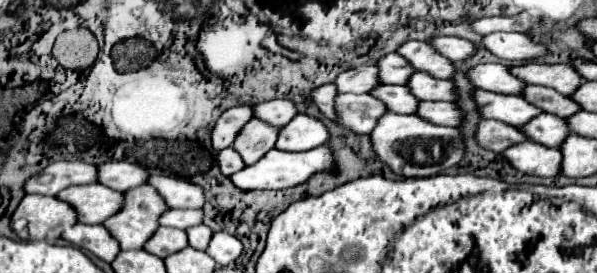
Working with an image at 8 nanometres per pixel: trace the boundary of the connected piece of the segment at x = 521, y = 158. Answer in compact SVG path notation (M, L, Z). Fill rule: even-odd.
M535 141L511 145L501 153L517 171L537 177L559 175L559 149L547 149Z

